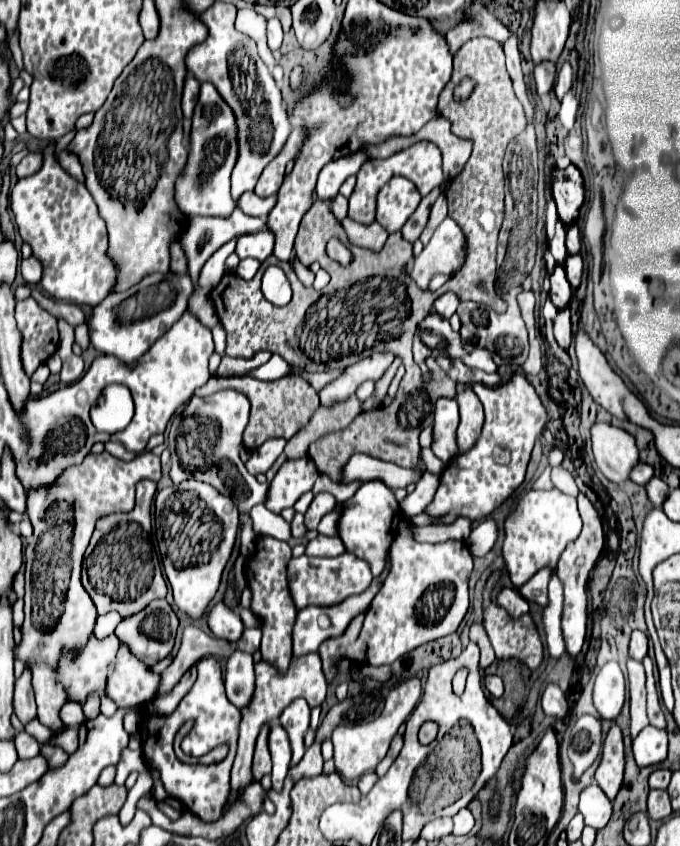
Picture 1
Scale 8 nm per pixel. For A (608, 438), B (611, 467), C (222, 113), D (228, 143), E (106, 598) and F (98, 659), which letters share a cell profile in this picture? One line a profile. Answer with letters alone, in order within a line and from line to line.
A B
C D
E
F

